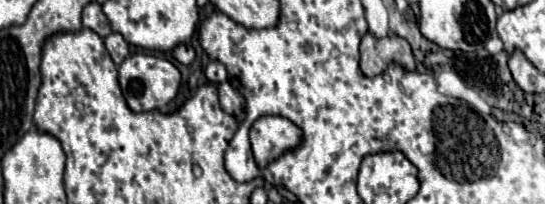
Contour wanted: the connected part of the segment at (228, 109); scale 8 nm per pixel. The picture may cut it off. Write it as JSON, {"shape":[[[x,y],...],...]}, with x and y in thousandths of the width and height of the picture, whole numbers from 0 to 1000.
{"shape":[[[417,397],[400,417],[400,466],[404,525],[409,525],[413,554],[420,564],[439,564],[446,554],[446,525],[450,525],[450,485],[442,475],[442,456],[435,456]]]}

